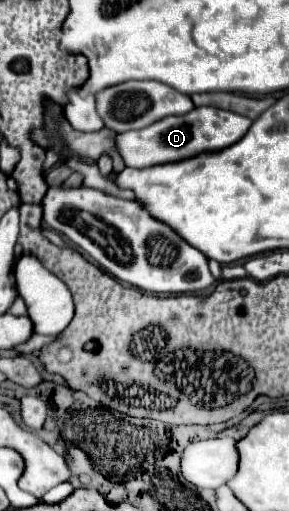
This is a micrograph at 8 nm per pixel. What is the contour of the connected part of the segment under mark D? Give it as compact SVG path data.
M196 107L186 115L164 117L164 119L160 119L160 123L152 123L152 127L120 133L116 137L116 143L118 143L120 155L124 157L124 163L128 167L146 169L146 167L154 167L154 165L190 159L200 153L222 151L224 147L230 147L236 141L240 141L244 137L244 133L250 129L250 125L252 125L252 121L244 115L224 111L218 107Z

